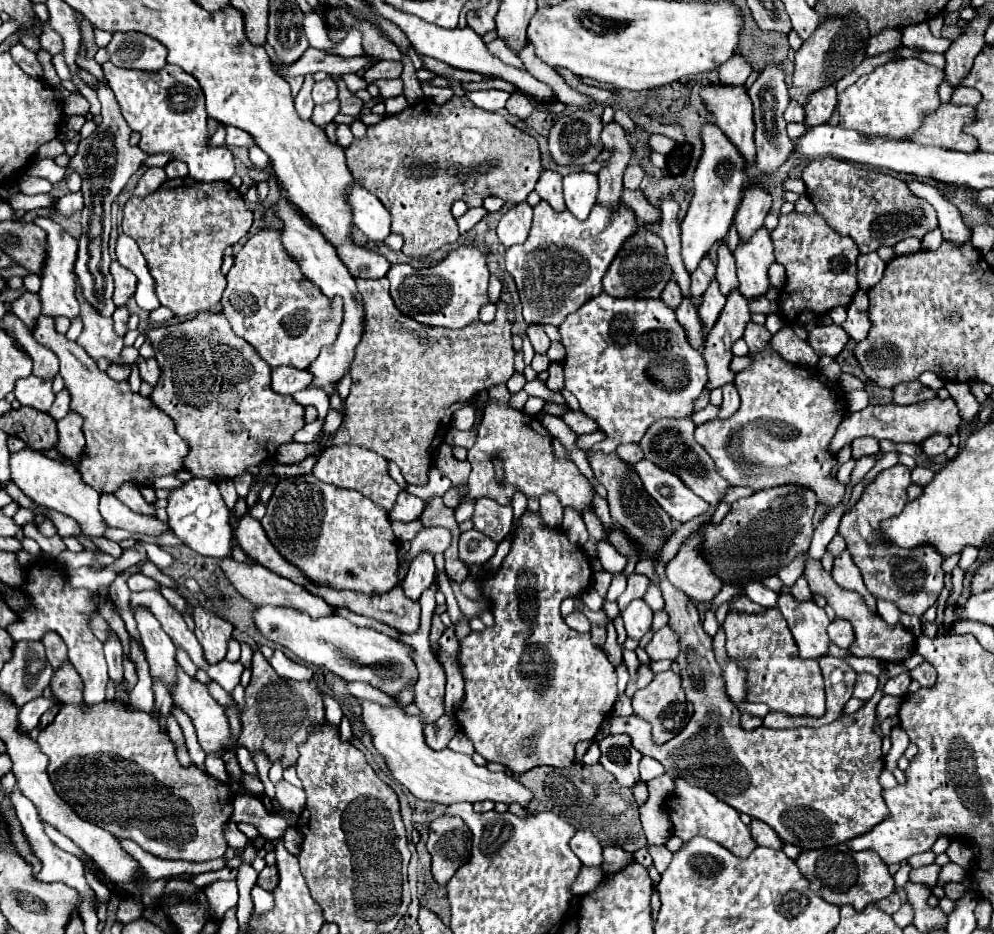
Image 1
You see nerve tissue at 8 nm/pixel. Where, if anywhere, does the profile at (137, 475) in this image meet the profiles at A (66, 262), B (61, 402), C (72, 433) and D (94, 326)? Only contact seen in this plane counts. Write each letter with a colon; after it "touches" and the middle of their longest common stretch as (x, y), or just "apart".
A: touches (47, 315)
B: touches (69, 397)
C: touches (82, 431)
D: touches (85, 351)

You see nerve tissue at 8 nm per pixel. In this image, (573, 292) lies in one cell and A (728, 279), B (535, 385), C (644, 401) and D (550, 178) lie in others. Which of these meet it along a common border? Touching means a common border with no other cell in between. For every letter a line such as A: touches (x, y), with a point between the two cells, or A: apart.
A: apart
B: apart
C: touches (579, 308)
D: touches (552, 207)

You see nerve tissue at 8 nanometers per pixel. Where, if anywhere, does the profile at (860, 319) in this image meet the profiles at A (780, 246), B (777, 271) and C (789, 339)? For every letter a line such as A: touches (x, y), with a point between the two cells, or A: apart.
A: touches (853, 296)
B: apart
C: apart

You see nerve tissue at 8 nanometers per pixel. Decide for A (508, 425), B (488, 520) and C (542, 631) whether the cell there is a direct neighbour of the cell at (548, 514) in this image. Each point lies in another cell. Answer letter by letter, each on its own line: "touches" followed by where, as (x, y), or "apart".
A: touches (557, 495)
B: apart
C: touches (545, 521)

